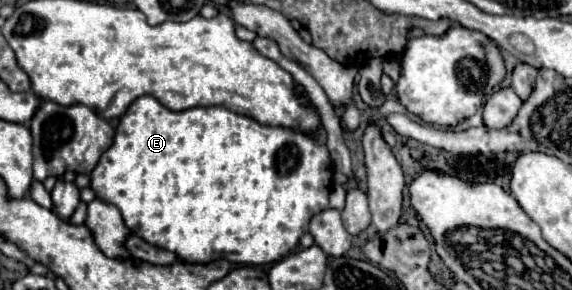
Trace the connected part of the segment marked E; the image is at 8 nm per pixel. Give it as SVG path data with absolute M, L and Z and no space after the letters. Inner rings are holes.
M141 96L137 98L131 108L123 114L113 146L101 156L99 164L91 172L91 188L95 190L99 200L105 200L109 204L115 204L125 224L131 228L133 234L141 236L143 240L151 244L159 244L159 248L167 248L175 252L183 262L207 262L207 260L229 260L233 264L249 264L249 266L265 266L281 260L289 252L293 252L299 246L301 234L309 230L309 222L315 214L329 208L329 190L333 184L333 168L331 158L327 150L327 132L325 128L319 128L315 136L307 136L305 132L297 132L293 128L283 126L267 126L259 124L257 120L249 116L241 116L237 112L227 110L225 106L207 106L207 108L189 108L181 112L173 112L159 104L153 96Z

